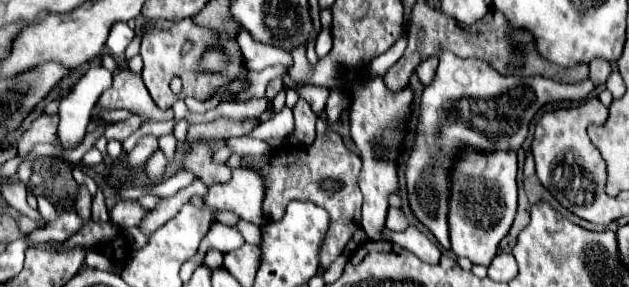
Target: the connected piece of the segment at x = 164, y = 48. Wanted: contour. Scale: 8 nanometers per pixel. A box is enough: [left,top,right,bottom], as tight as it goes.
[140,19,244,109]

